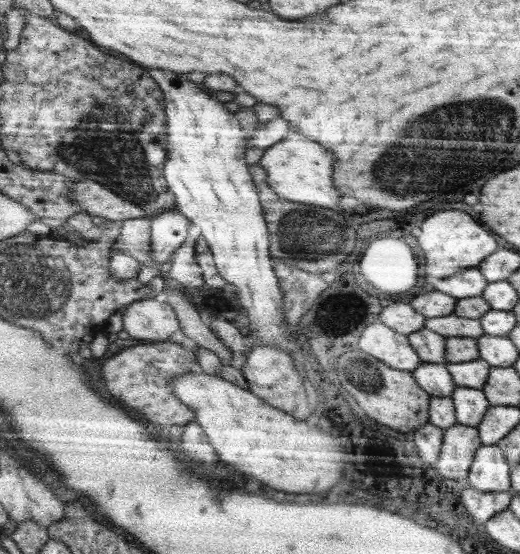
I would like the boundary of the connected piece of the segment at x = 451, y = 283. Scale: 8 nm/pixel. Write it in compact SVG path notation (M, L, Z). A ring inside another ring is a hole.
M470 267L468 271L460 272L460 275L452 275L448 279L440 279L434 289L444 291L452 297L474 297L480 295L482 289L486 287L486 279L482 277L482 273L476 267Z

